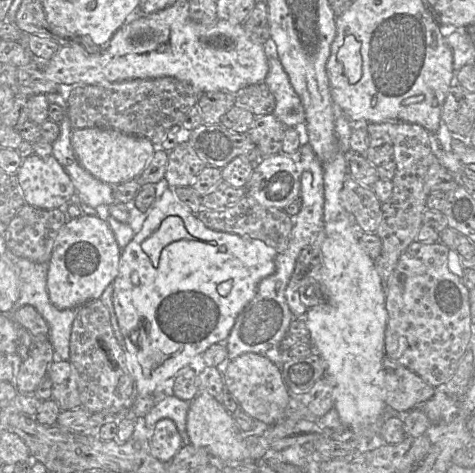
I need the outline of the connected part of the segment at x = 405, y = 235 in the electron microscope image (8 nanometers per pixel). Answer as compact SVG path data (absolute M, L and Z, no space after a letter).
M403 121L371 122L367 125L367 131L370 138L382 137L391 141L394 148L393 159L396 163L396 173L392 180L393 193L382 206L382 221L377 230L377 235L382 241L382 254L376 261L376 265L386 293L388 278L395 269L401 254L417 240L423 216L427 210L424 184L433 161L431 134L434 133L430 133L419 124Z

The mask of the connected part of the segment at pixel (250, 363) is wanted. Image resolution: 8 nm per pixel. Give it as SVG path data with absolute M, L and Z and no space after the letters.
M246 353L226 361L219 369L224 372L224 382L229 394L247 415L267 425L273 425L283 418L292 392L286 385L278 365L264 355Z

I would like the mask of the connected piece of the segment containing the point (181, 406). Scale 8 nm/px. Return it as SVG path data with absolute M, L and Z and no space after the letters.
M173 393L162 398L151 408L145 417L145 423L150 433L152 433L159 420L168 418L175 422L182 437L182 444L191 443L187 433L189 406L189 402L179 399Z

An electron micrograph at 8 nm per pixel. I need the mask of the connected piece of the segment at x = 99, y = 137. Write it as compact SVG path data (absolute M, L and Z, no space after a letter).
M98 127L73 130L71 144L78 162L95 178L110 185L118 185L139 176L154 154L154 144L146 138Z

